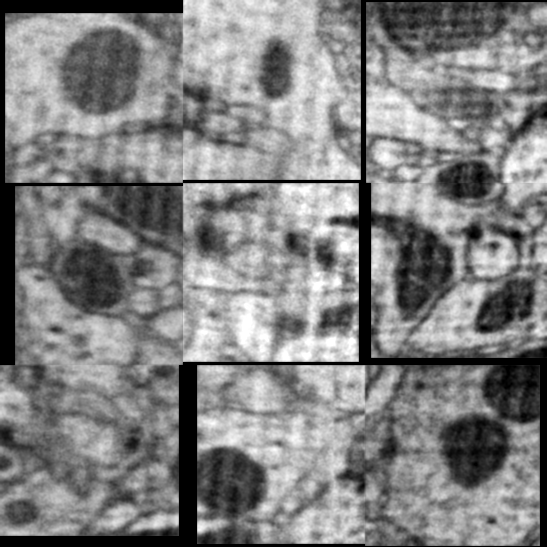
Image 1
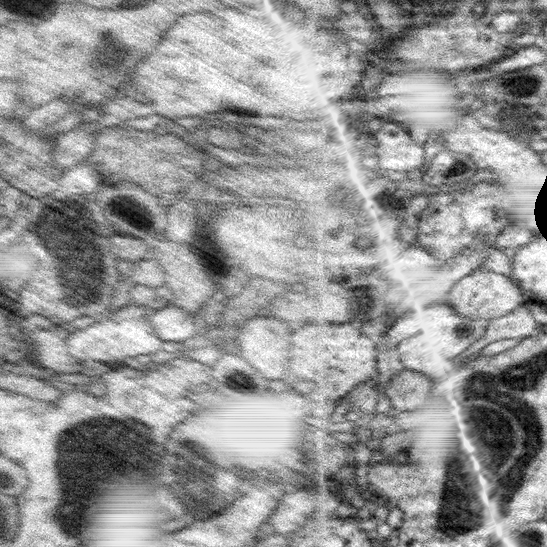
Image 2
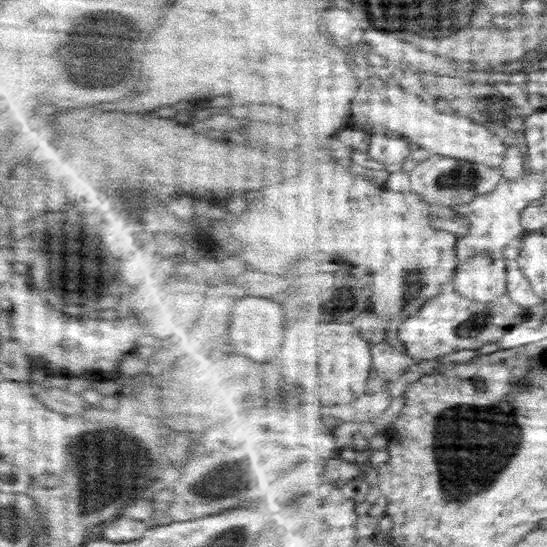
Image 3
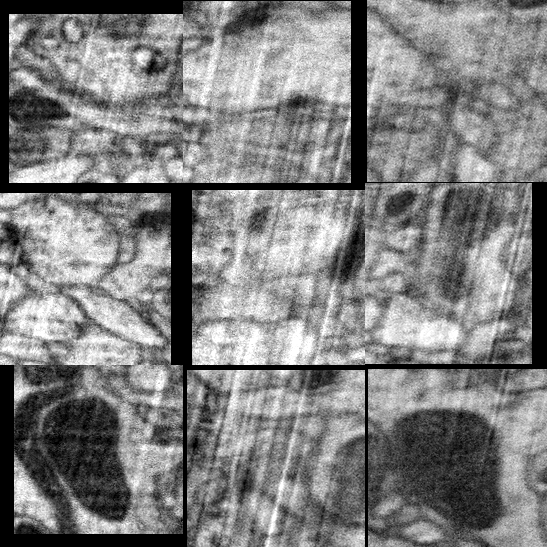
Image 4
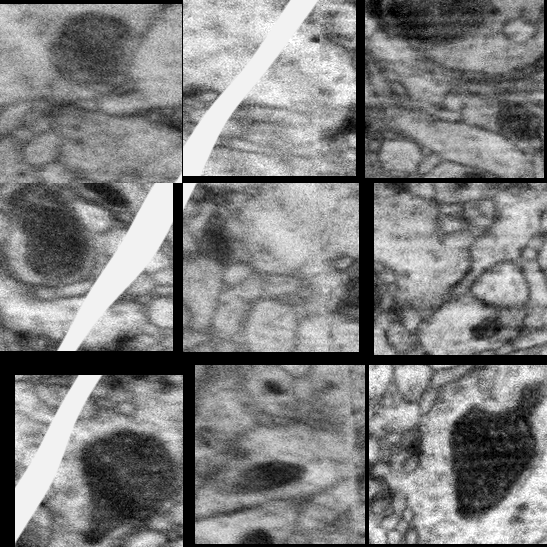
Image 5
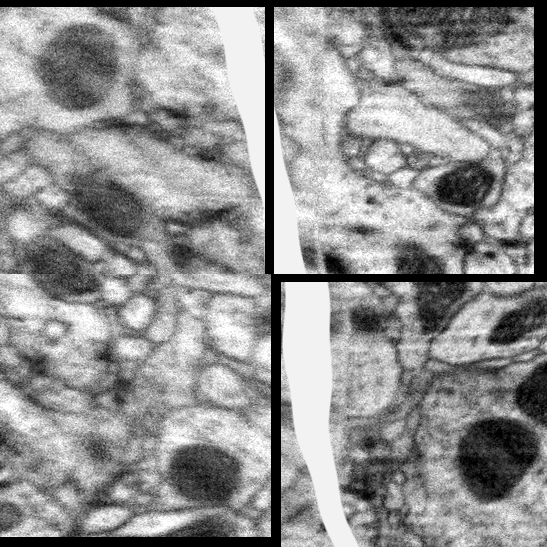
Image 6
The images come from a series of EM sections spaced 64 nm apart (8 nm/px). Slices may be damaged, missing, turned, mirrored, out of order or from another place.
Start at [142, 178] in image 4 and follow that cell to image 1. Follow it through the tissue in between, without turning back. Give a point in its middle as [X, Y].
[389, 153]

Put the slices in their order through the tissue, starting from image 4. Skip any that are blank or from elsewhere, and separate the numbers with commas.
4, 2, 5, 3, 6, 1

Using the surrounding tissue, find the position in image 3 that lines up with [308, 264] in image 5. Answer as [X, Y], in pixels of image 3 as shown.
[301, 266]

